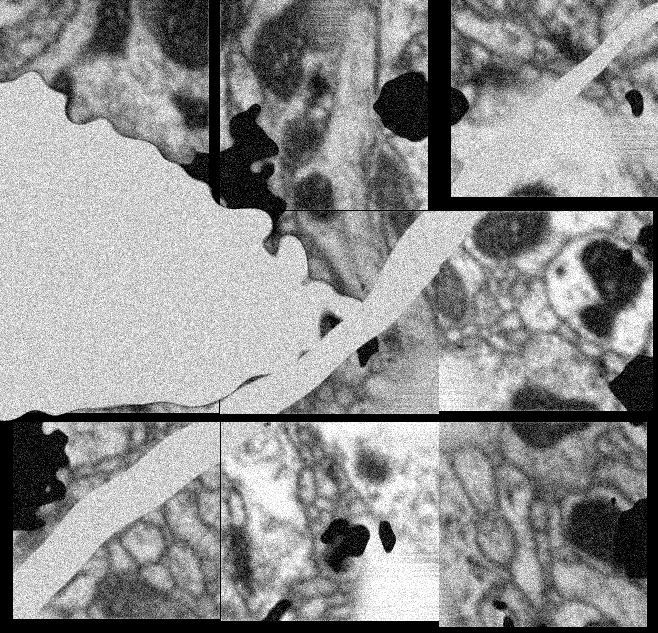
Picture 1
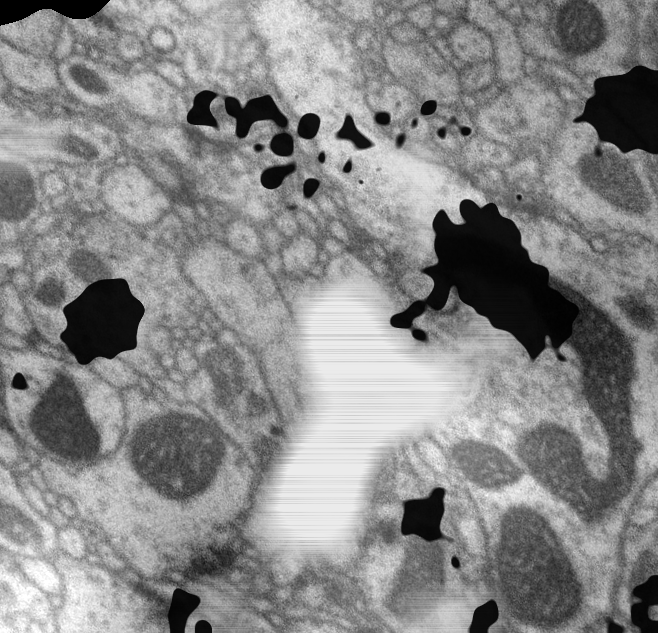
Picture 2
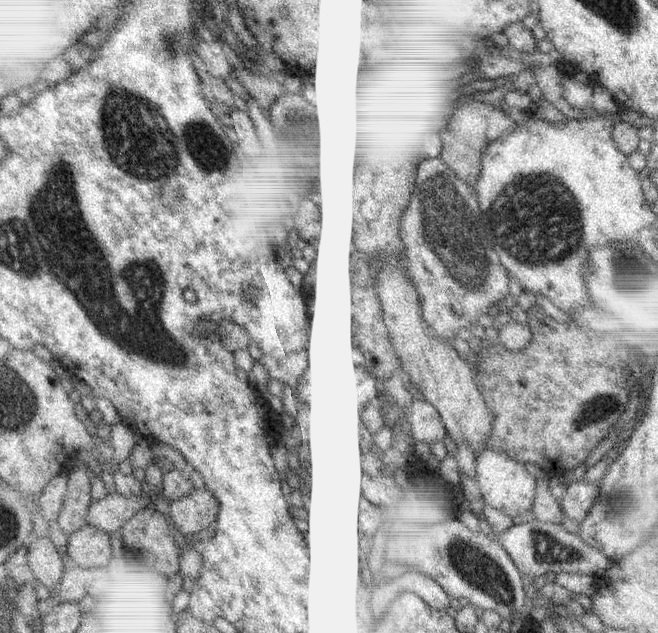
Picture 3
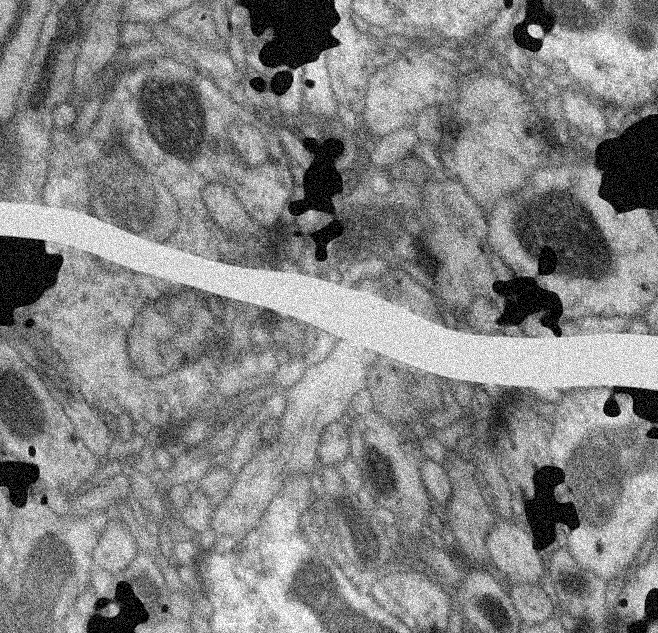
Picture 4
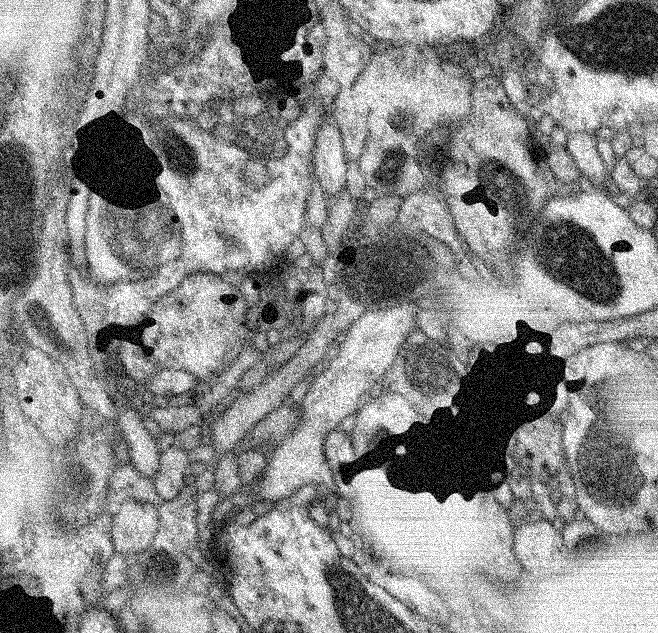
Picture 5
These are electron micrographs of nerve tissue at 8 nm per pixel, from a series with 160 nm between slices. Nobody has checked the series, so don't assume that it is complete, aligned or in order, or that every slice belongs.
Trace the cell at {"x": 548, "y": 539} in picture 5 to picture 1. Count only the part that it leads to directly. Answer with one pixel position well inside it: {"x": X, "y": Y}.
{"x": 477, "y": 471}

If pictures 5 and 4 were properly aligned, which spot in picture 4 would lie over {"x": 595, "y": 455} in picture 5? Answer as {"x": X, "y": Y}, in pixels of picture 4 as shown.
{"x": 579, "y": 477}

